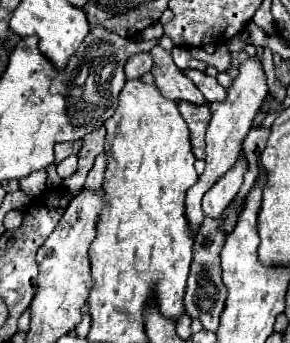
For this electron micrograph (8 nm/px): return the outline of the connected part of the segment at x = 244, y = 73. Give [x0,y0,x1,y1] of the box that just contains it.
[186,56,268,236]

